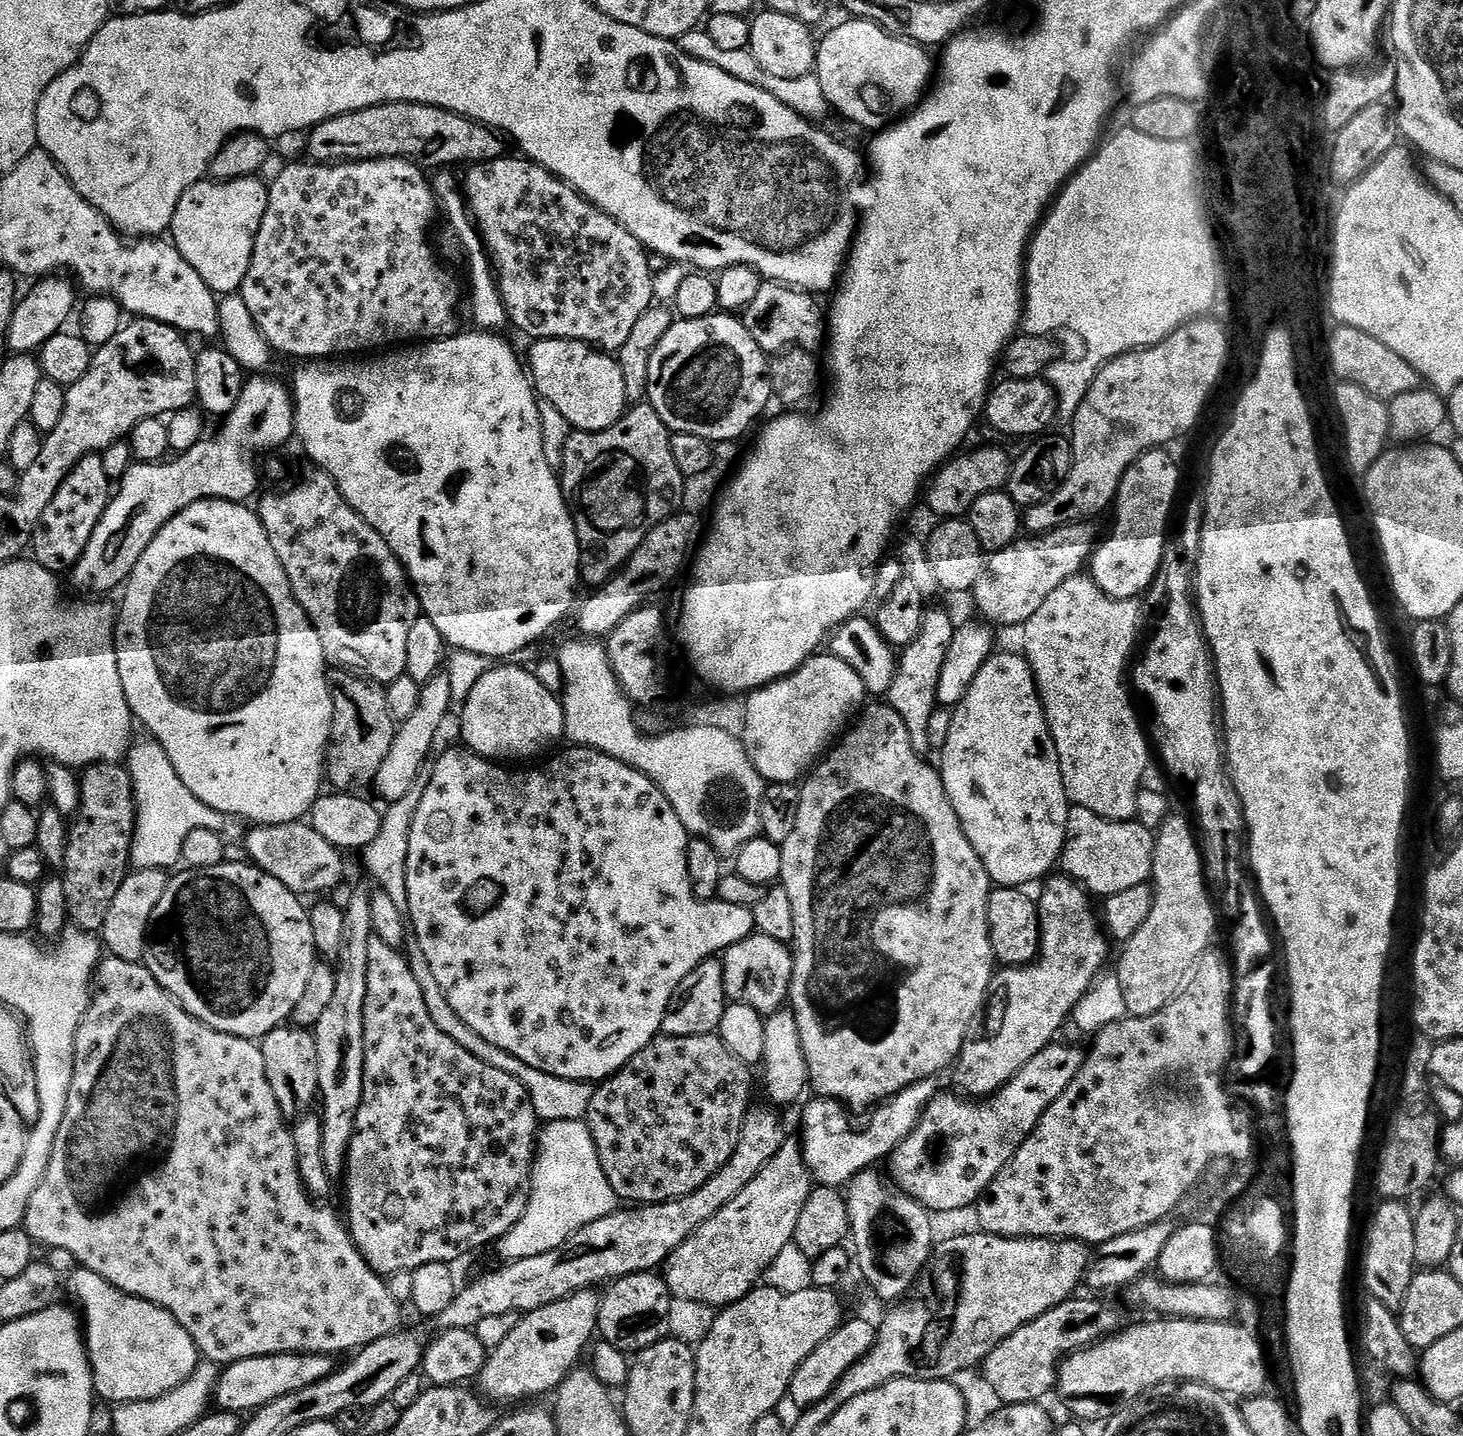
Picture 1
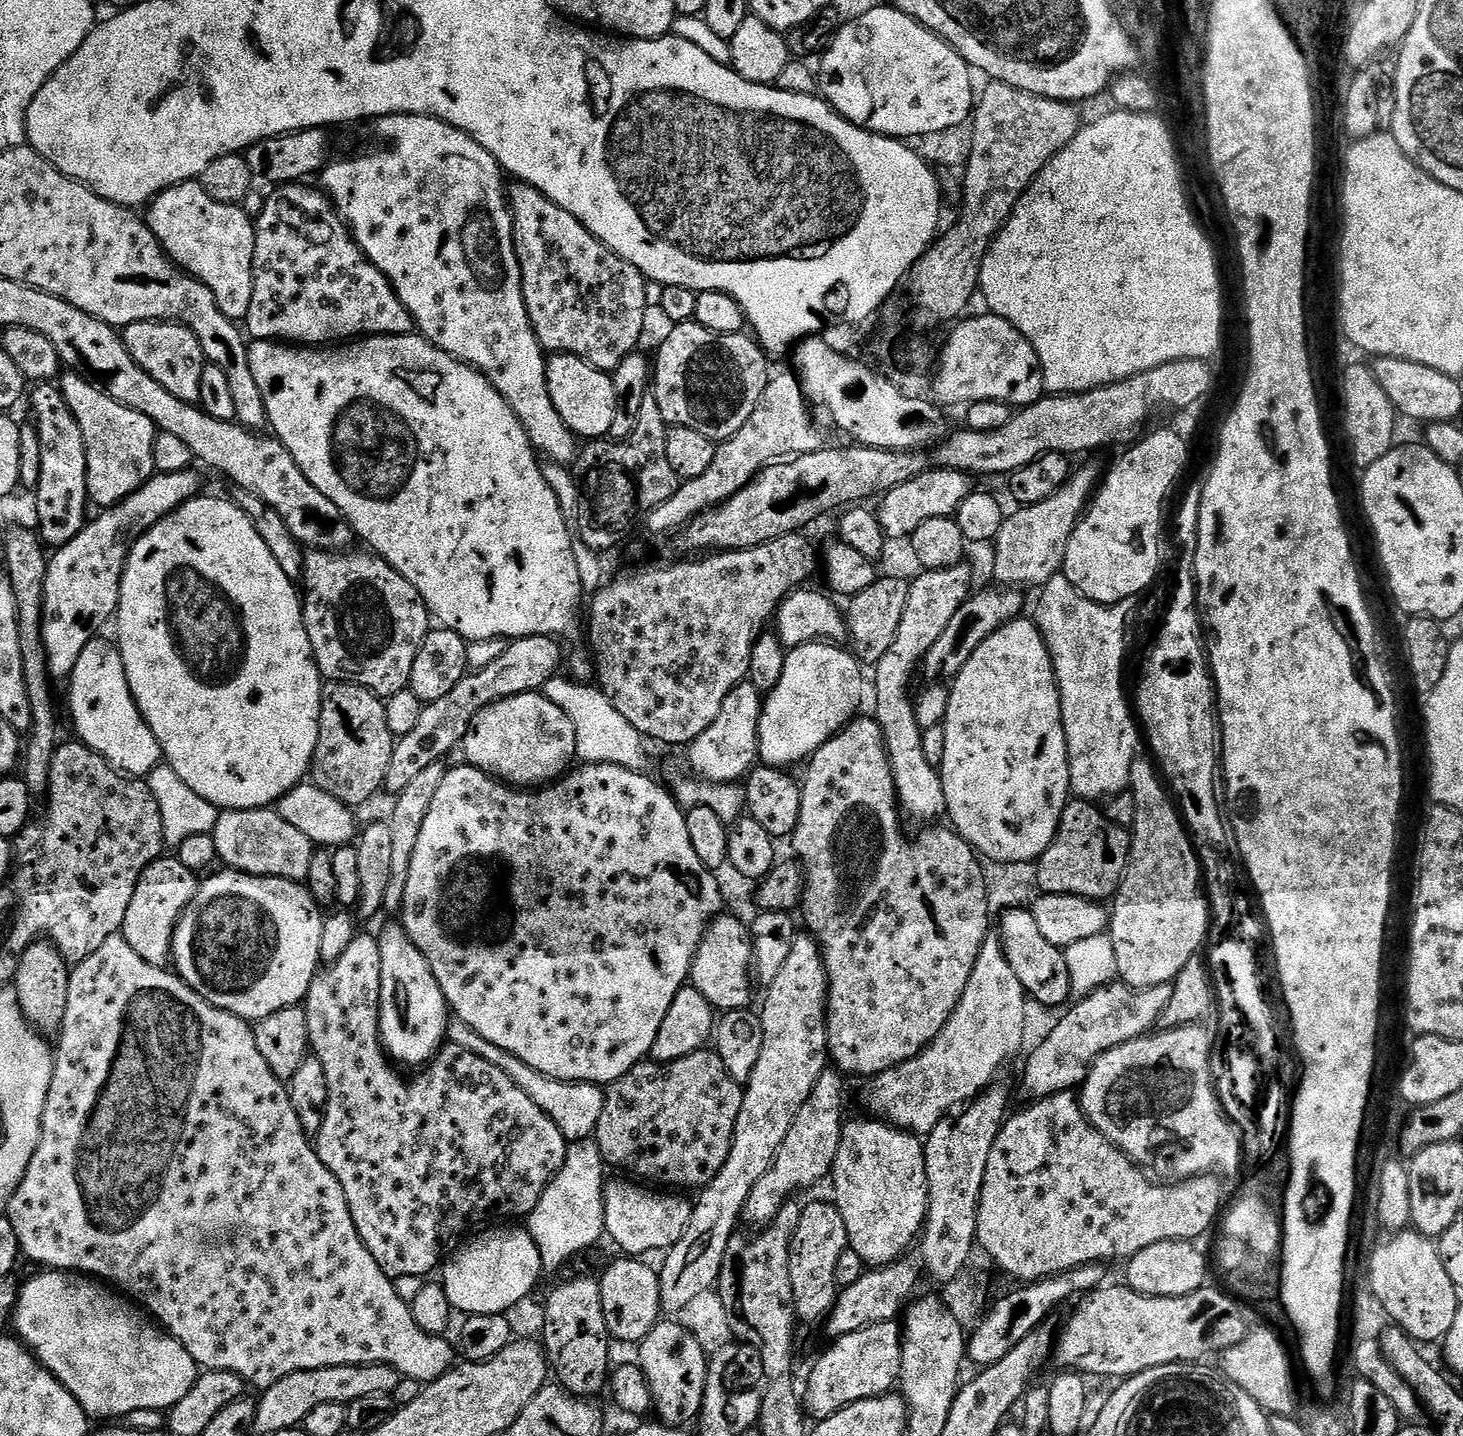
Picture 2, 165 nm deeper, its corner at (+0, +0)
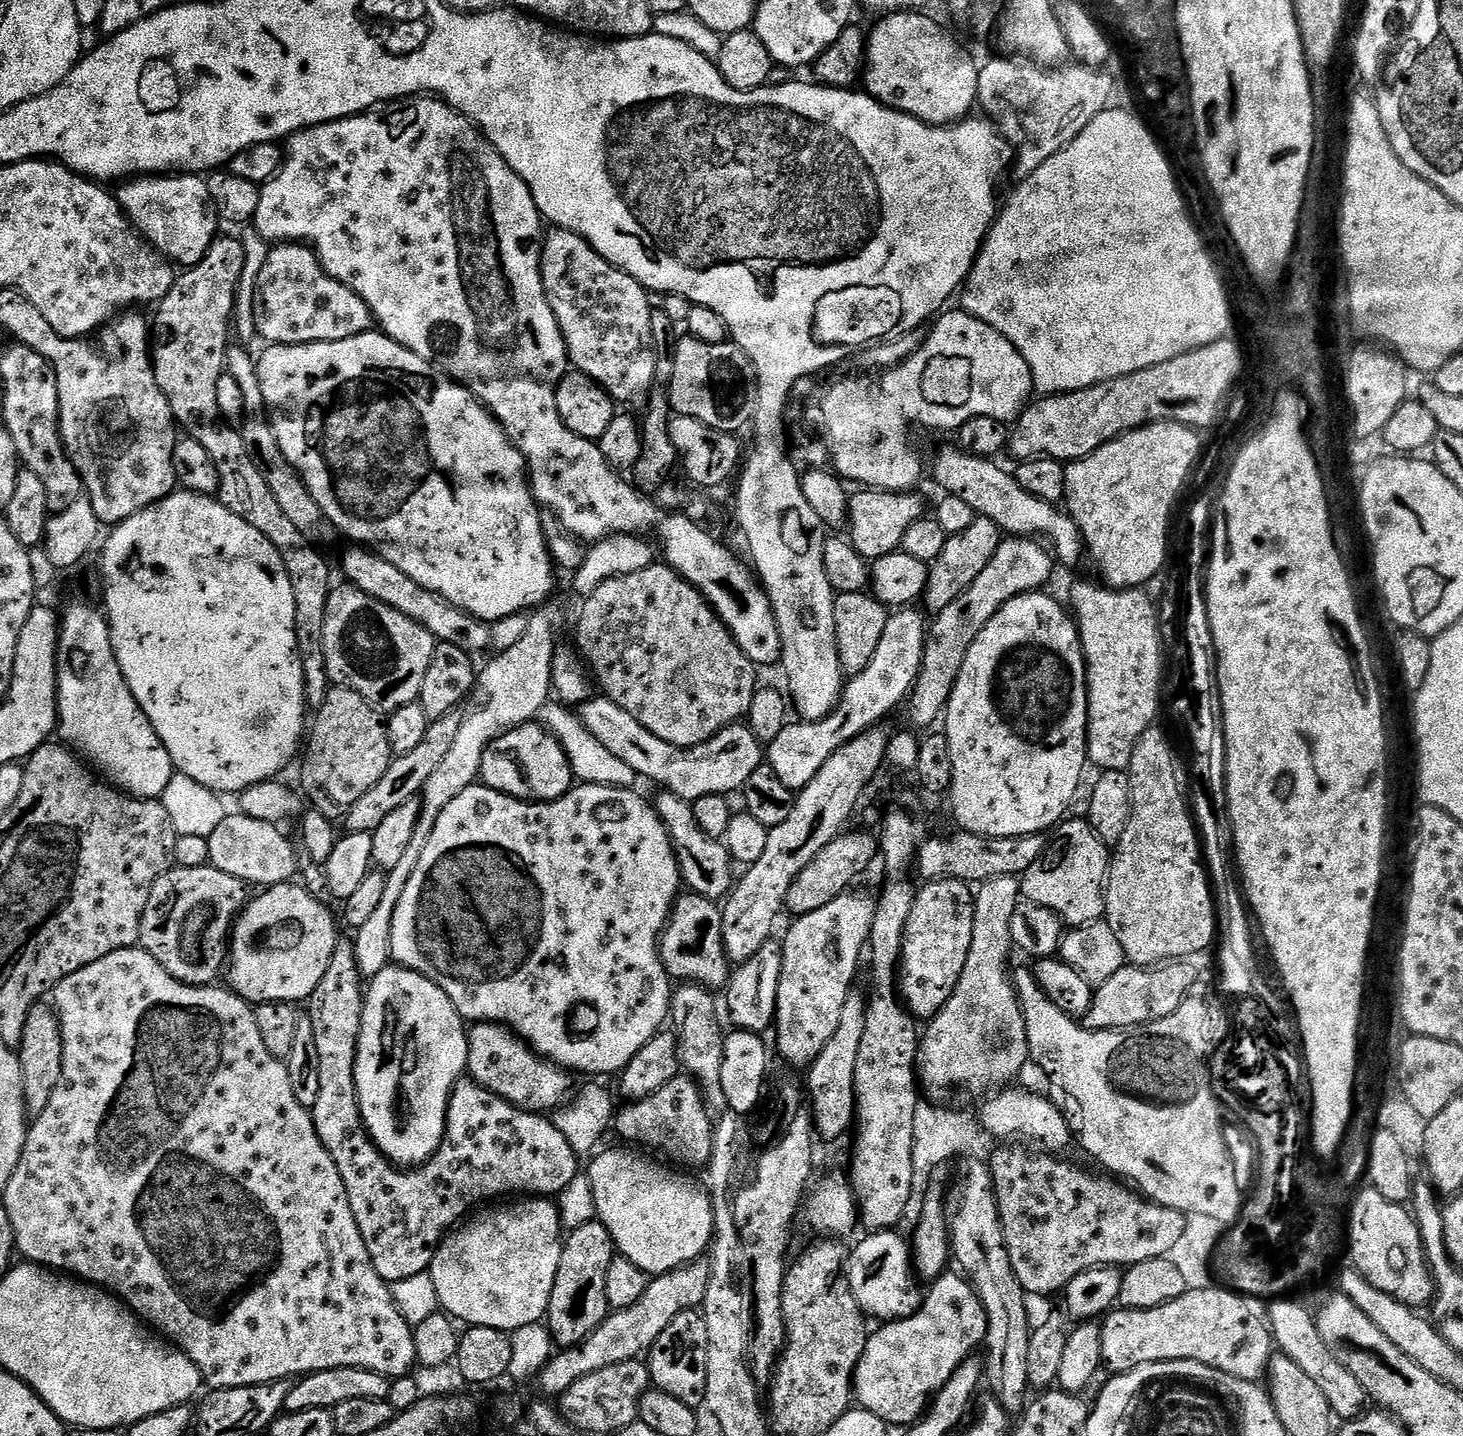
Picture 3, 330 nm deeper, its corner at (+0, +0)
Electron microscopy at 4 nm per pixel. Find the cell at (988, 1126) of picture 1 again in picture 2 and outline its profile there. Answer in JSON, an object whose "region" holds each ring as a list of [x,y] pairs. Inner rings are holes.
{"region":[[[1113,982],[1090,996],[1077,999],[1067,1009],[1069,1012],[1059,1017],[1050,1038],[1041,1047],[1027,1053],[1025,1090],[1032,1098],[1043,1098],[1079,1089],[1097,1058],[1126,1042],[1149,1035],[1163,1021],[1166,1006],[1170,1006],[1172,989],[1172,984],[1132,988],[1123,982]]]}

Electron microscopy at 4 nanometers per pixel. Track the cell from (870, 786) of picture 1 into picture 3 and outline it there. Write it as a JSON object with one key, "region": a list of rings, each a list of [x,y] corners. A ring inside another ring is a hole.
{"region":[[[933,880],[923,887],[916,893],[910,922],[906,922],[898,992],[913,1017],[928,1022],[946,1006],[966,966],[974,938],[976,901],[973,889],[963,880]]]}

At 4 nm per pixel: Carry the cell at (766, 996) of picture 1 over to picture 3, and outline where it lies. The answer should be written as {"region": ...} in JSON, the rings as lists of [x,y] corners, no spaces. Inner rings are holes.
{"region":[[[703,894],[678,896],[672,915],[668,917],[668,925],[660,936],[660,957],[673,981],[691,982],[709,990],[727,989],[734,968],[724,949],[724,913],[721,905]]]}

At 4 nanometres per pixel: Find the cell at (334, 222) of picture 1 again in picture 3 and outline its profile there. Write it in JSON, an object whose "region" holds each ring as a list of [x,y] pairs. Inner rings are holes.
{"region":[[[280,242],[269,247],[266,266],[255,280],[254,322],[259,339],[274,344],[321,344],[342,342],[342,338],[354,338],[363,332],[373,331],[372,311],[342,282],[330,276],[322,266],[315,248],[299,242]]]}

